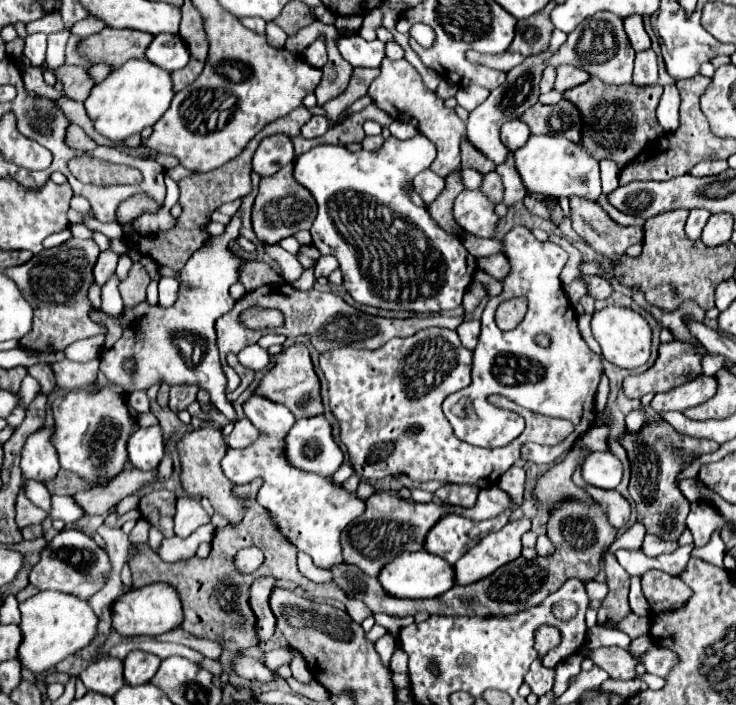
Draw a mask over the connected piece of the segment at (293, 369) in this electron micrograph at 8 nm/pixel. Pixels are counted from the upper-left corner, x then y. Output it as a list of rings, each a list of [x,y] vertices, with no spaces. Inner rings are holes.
[[[292,344],[284,352],[272,356],[272,368],[264,374],[264,378],[260,380],[254,394],[264,396],[272,402],[284,404],[286,408],[290,408],[290,412],[296,418],[312,418],[312,416],[320,416],[324,412],[322,398],[320,398],[320,380],[314,372],[310,352],[304,344]]]

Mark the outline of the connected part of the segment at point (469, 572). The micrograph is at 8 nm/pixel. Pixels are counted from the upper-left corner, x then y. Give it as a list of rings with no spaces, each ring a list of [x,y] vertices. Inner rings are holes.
[[[528,518],[512,520],[504,528],[484,536],[472,550],[468,550],[456,564],[456,584],[468,586],[476,580],[490,576],[496,568],[516,560],[522,552],[522,534],[528,532],[532,522]]]

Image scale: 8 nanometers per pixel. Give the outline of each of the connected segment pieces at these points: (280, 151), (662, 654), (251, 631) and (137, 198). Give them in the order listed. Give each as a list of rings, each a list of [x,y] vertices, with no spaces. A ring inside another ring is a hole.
[[[276,134],[260,142],[260,148],[256,150],[252,160],[252,170],[260,176],[270,176],[292,160],[294,160],[294,148],[290,138],[284,134]]]
[[[656,646],[642,655],[641,663],[645,665],[648,672],[654,672],[654,674],[666,678],[670,674],[670,668],[674,668],[678,664],[678,657],[674,651],[660,650]]]
[[[256,478],[250,484],[232,488],[232,496],[244,500],[246,514],[244,514],[240,524],[228,524],[228,526],[214,532],[212,552],[210,552],[208,558],[200,560],[200,558],[194,556],[190,560],[180,560],[180,562],[168,564],[168,562],[160,562],[160,558],[148,546],[140,546],[140,552],[130,560],[132,588],[140,588],[140,586],[146,586],[146,584],[152,584],[152,582],[168,582],[168,584],[176,586],[178,592],[180,592],[180,598],[182,598],[182,608],[184,608],[182,628],[186,632],[198,636],[198,638],[216,640],[216,642],[222,644],[222,648],[226,652],[234,652],[234,654],[244,652],[246,648],[256,646],[260,642],[260,638],[256,634],[256,616],[254,616],[254,612],[248,604],[250,584],[258,576],[276,576],[276,578],[284,578],[284,580],[294,580],[294,582],[302,584],[304,588],[308,588],[310,598],[342,600],[347,607],[349,616],[358,624],[361,624],[368,616],[372,616],[373,613],[361,600],[346,598],[345,592],[342,592],[336,584],[314,584],[298,572],[298,568],[296,568],[296,548],[292,548],[292,544],[288,544],[276,532],[276,528],[272,528],[268,512],[264,512],[264,508],[260,508],[256,504],[256,492],[258,492],[260,486],[262,486],[262,480]],[[246,546],[258,546],[264,552],[262,566],[252,574],[242,574],[234,566],[234,558],[236,558],[238,550],[246,548]],[[222,582],[230,586],[230,604],[234,604],[234,606],[230,606],[230,612],[222,610],[222,606],[218,604],[218,598],[216,598],[216,590]]]
[[[137,193],[123,201],[117,210],[118,221],[121,225],[133,222],[143,214],[156,214],[161,210],[158,203],[145,193]]]

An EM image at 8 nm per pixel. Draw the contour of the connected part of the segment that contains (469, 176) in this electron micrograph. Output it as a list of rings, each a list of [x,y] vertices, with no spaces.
[[[462,170],[462,180],[466,188],[480,188],[484,174],[480,174],[478,170]]]

